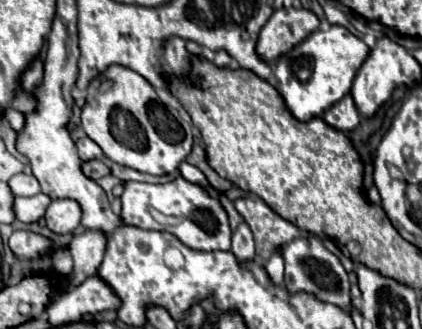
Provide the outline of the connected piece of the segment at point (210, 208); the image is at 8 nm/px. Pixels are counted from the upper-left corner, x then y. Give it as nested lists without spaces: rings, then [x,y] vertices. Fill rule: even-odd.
[[[178,177],[172,183],[162,183],[162,185],[128,181],[120,199],[122,203],[120,219],[126,225],[140,227],[140,229],[168,231],[168,233],[176,235],[190,249],[230,251],[232,231],[230,231],[228,217],[220,205],[220,201],[212,199],[202,187],[188,183],[182,177]],[[154,213],[158,213],[160,219]]]

